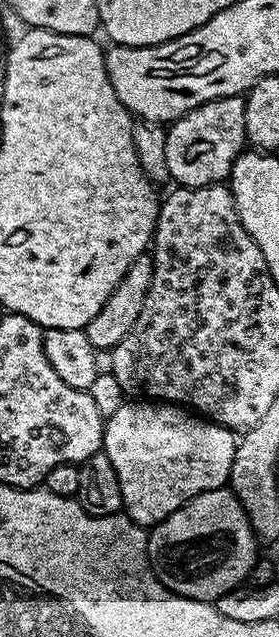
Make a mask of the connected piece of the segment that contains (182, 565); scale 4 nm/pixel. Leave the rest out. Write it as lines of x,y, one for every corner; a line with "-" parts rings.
227,486
194,497
189,503
170,513
170,517
157,523
147,532
147,536
151,574
168,590
176,595
184,595
187,599
215,601
218,596
233,591
251,576
252,566
258,558
256,535
252,532
238,497

